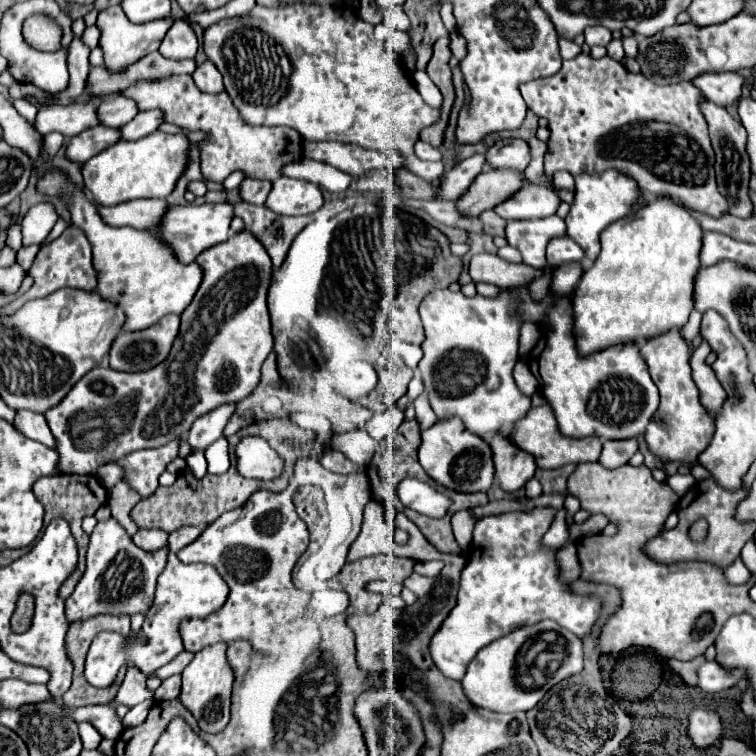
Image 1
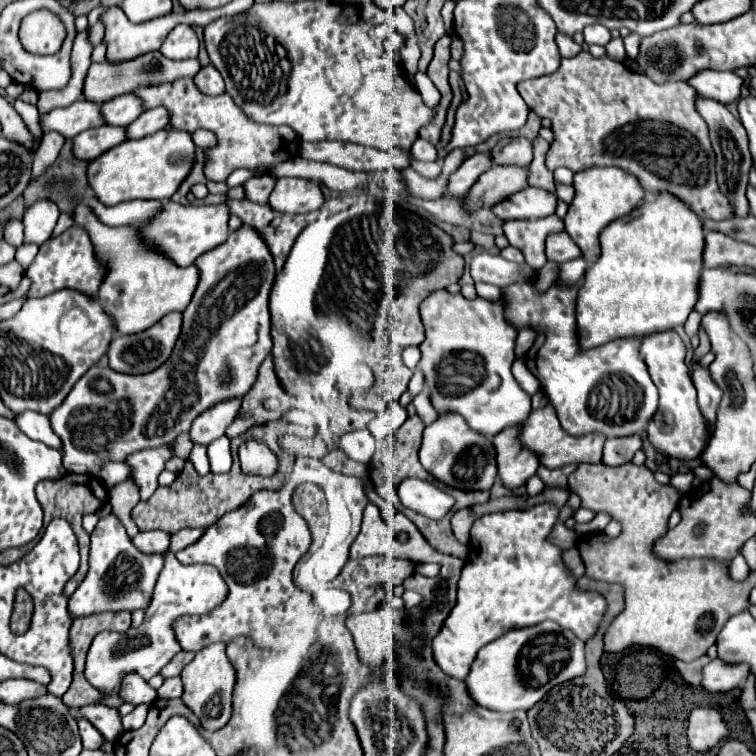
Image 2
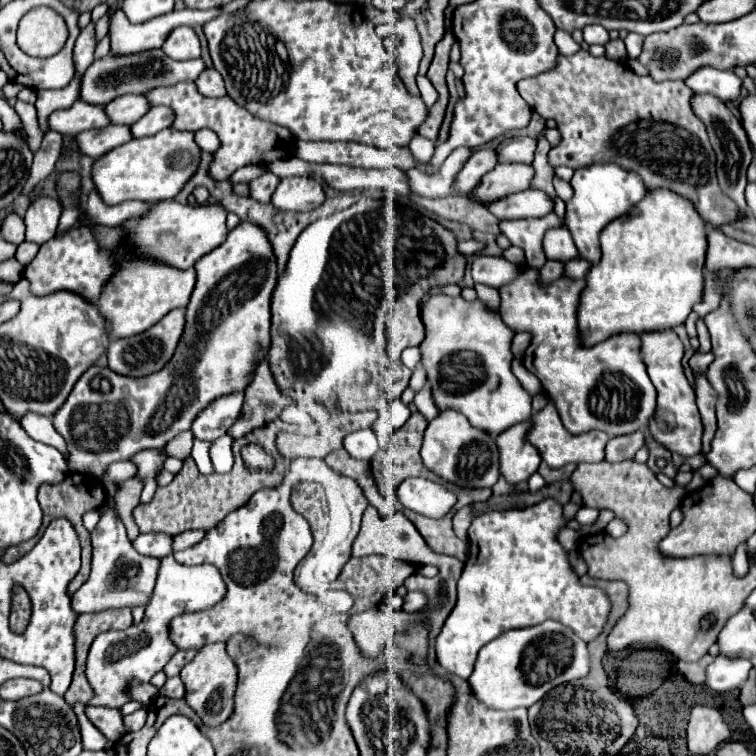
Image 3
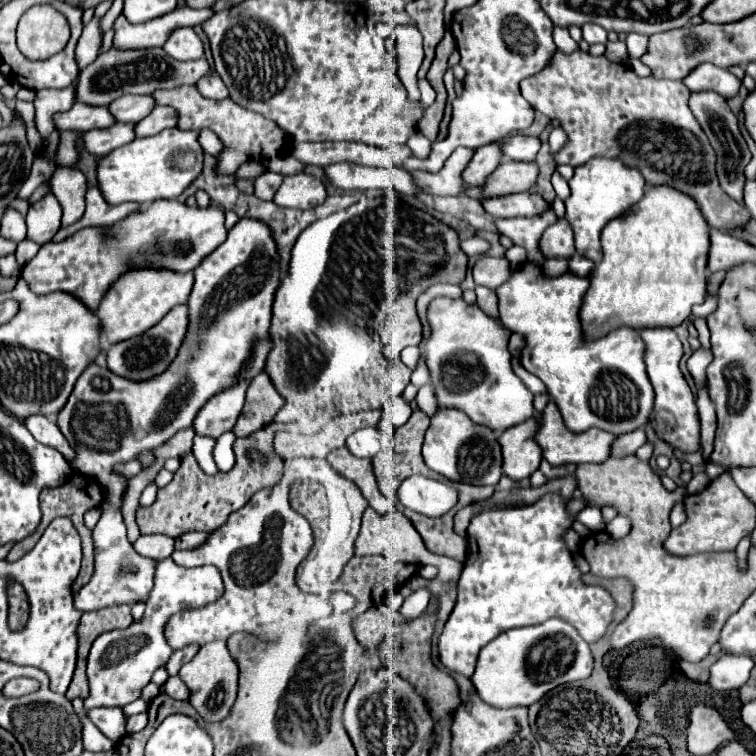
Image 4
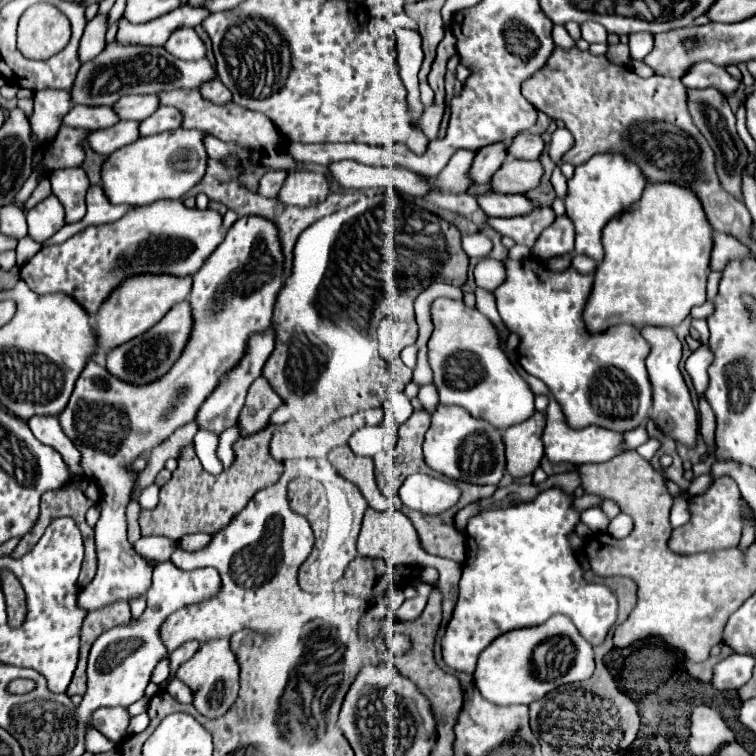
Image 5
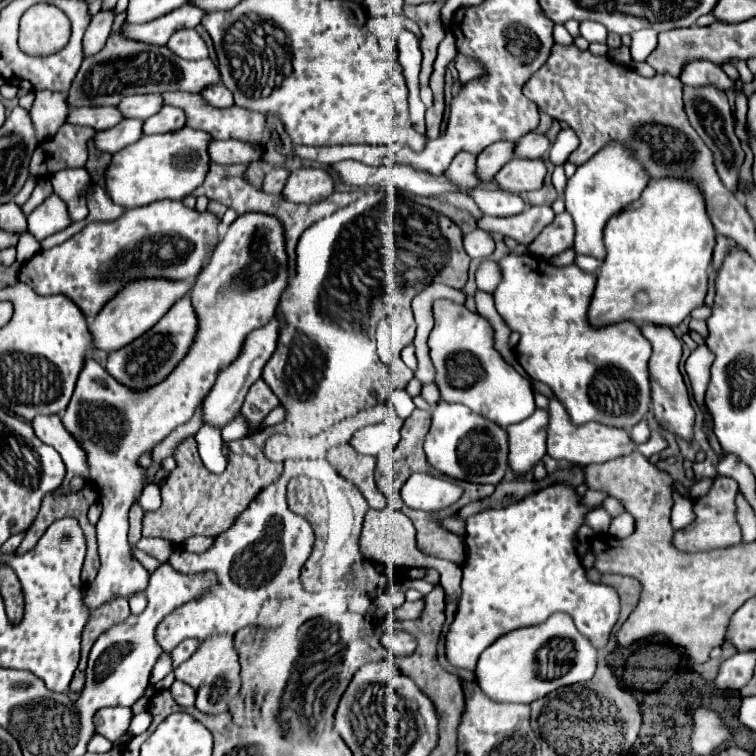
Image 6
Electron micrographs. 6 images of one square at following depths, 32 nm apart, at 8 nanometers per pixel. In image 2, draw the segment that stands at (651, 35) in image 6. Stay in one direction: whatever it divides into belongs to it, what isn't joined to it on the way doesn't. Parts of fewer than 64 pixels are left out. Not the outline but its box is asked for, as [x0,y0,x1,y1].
[624,34,640,58]

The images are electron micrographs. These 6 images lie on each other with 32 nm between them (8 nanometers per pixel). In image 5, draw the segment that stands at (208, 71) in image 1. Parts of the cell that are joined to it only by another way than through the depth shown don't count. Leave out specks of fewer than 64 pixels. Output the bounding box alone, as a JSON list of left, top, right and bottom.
[200,78,232,104]

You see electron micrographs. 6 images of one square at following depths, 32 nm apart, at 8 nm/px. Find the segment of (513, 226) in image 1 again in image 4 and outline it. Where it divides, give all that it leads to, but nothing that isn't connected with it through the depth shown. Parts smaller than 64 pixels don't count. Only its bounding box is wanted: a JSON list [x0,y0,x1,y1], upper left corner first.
[496,210,558,266]

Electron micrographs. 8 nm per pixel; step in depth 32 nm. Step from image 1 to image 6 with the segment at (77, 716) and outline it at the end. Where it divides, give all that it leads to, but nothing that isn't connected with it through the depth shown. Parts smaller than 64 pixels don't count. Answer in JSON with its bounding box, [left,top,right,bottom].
[94,708,132,742]

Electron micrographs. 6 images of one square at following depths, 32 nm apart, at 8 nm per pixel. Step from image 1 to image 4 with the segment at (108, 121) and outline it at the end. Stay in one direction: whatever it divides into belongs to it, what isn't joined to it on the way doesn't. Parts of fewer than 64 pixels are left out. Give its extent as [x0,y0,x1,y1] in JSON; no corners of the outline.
[108,96,154,124]

